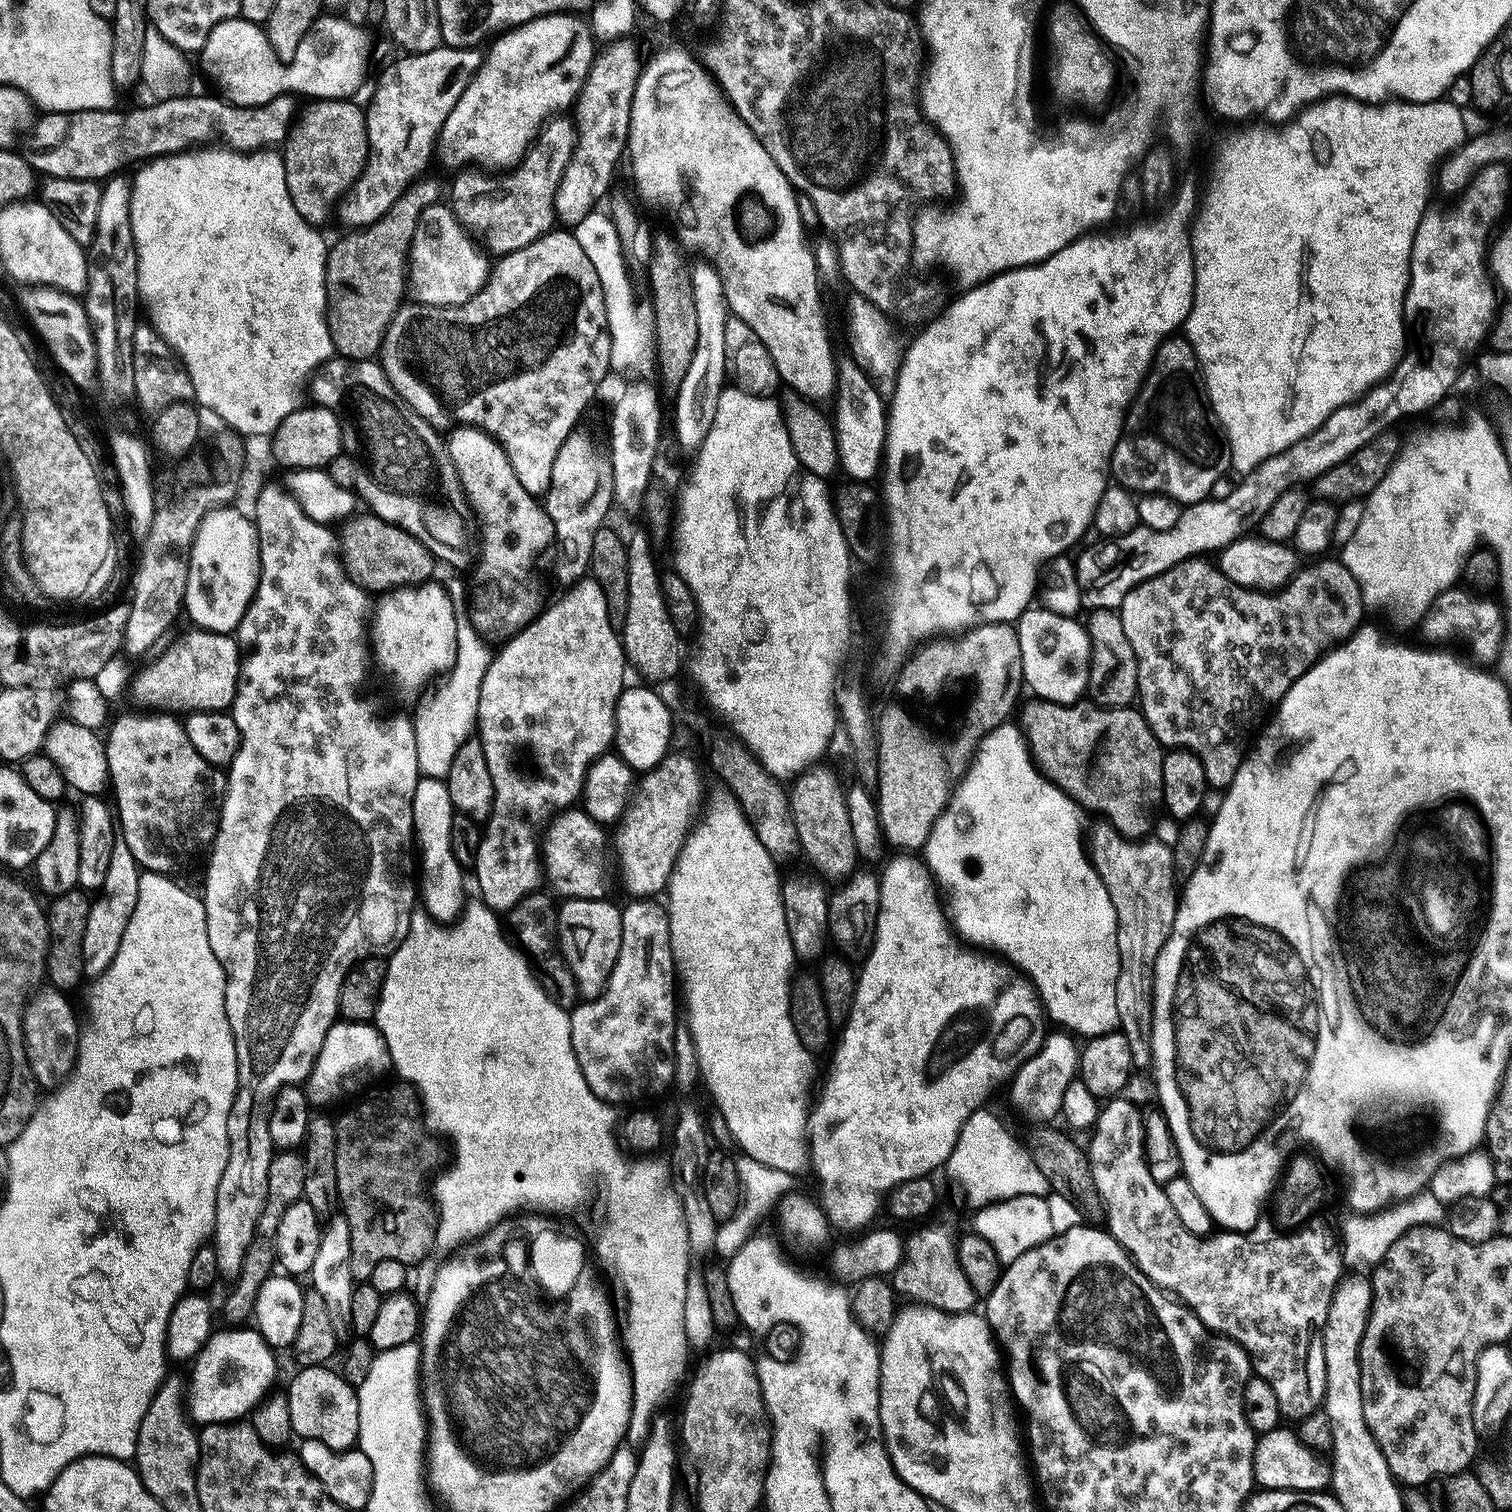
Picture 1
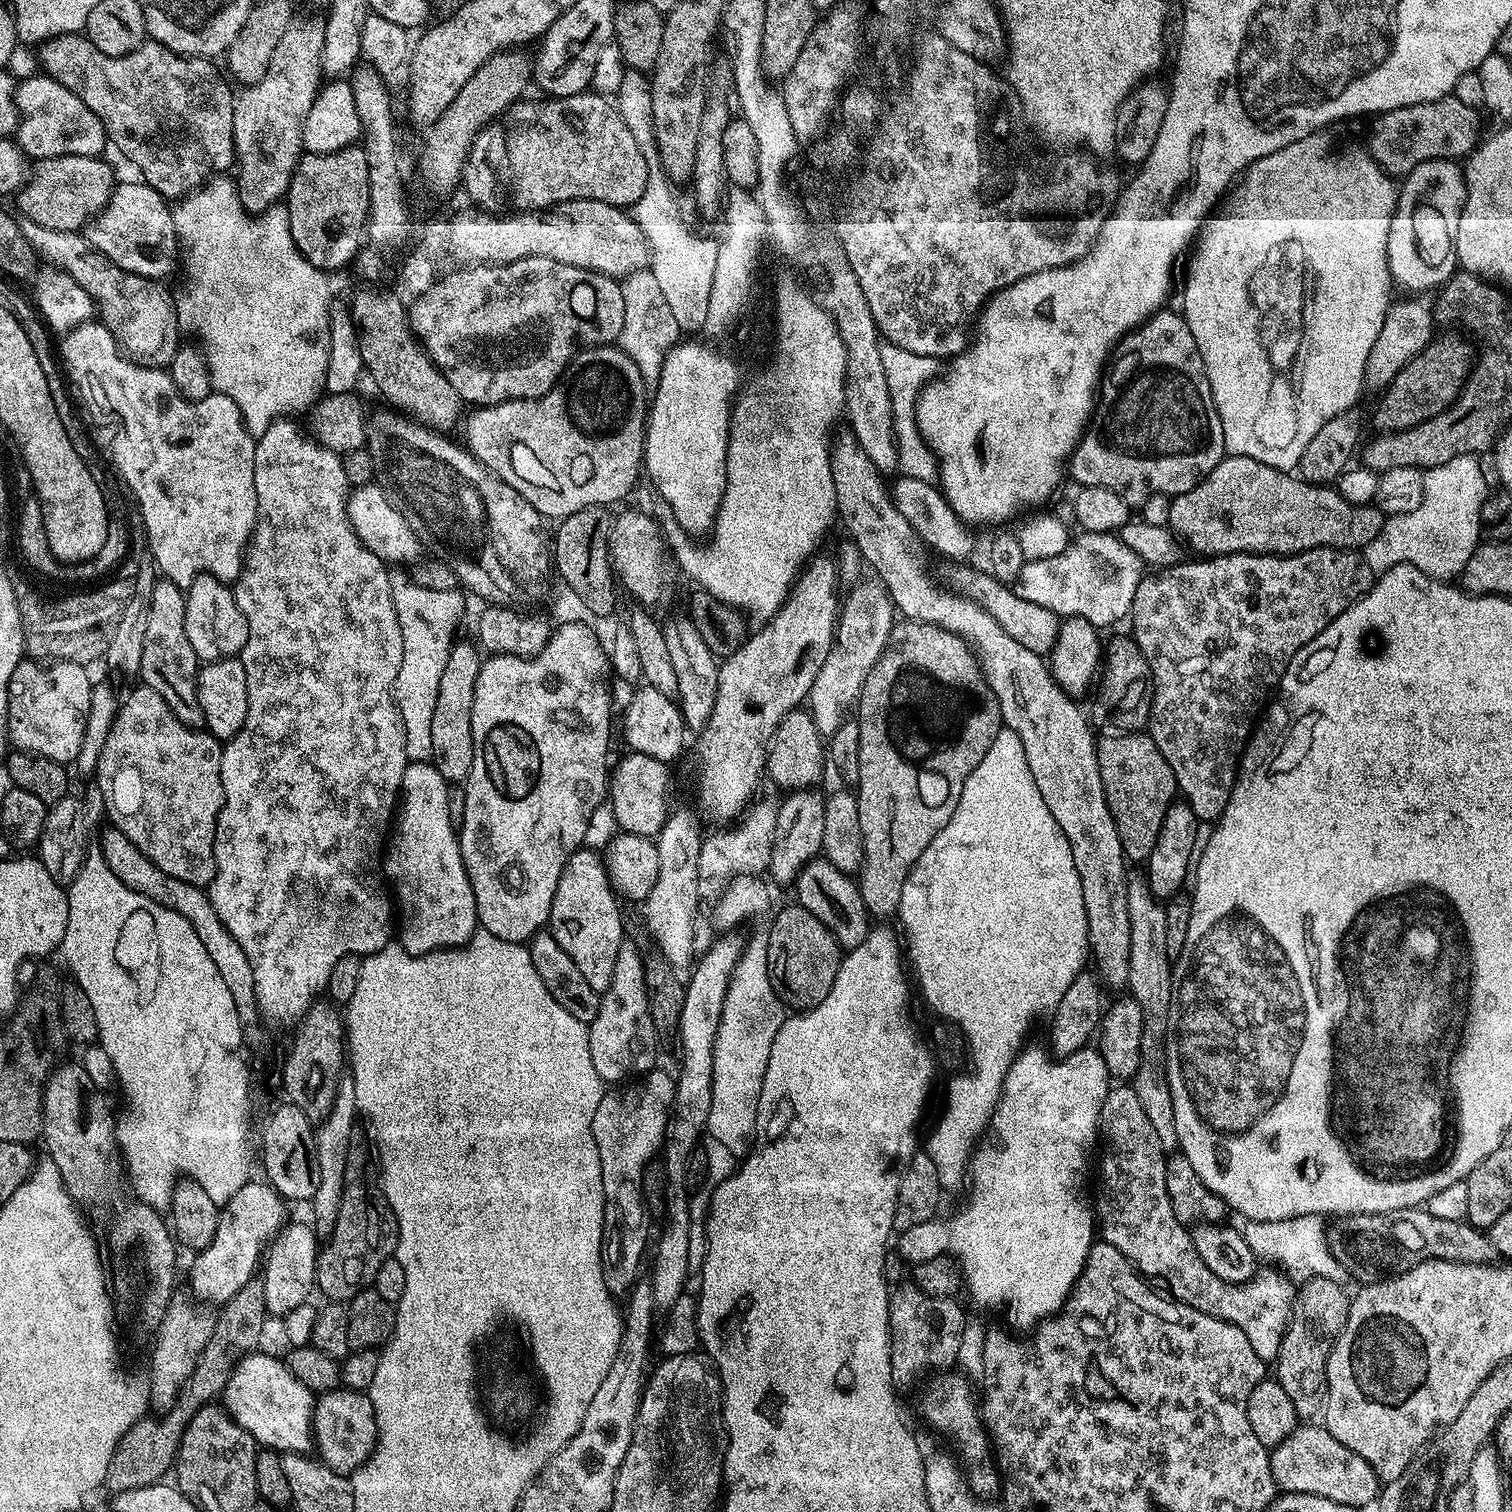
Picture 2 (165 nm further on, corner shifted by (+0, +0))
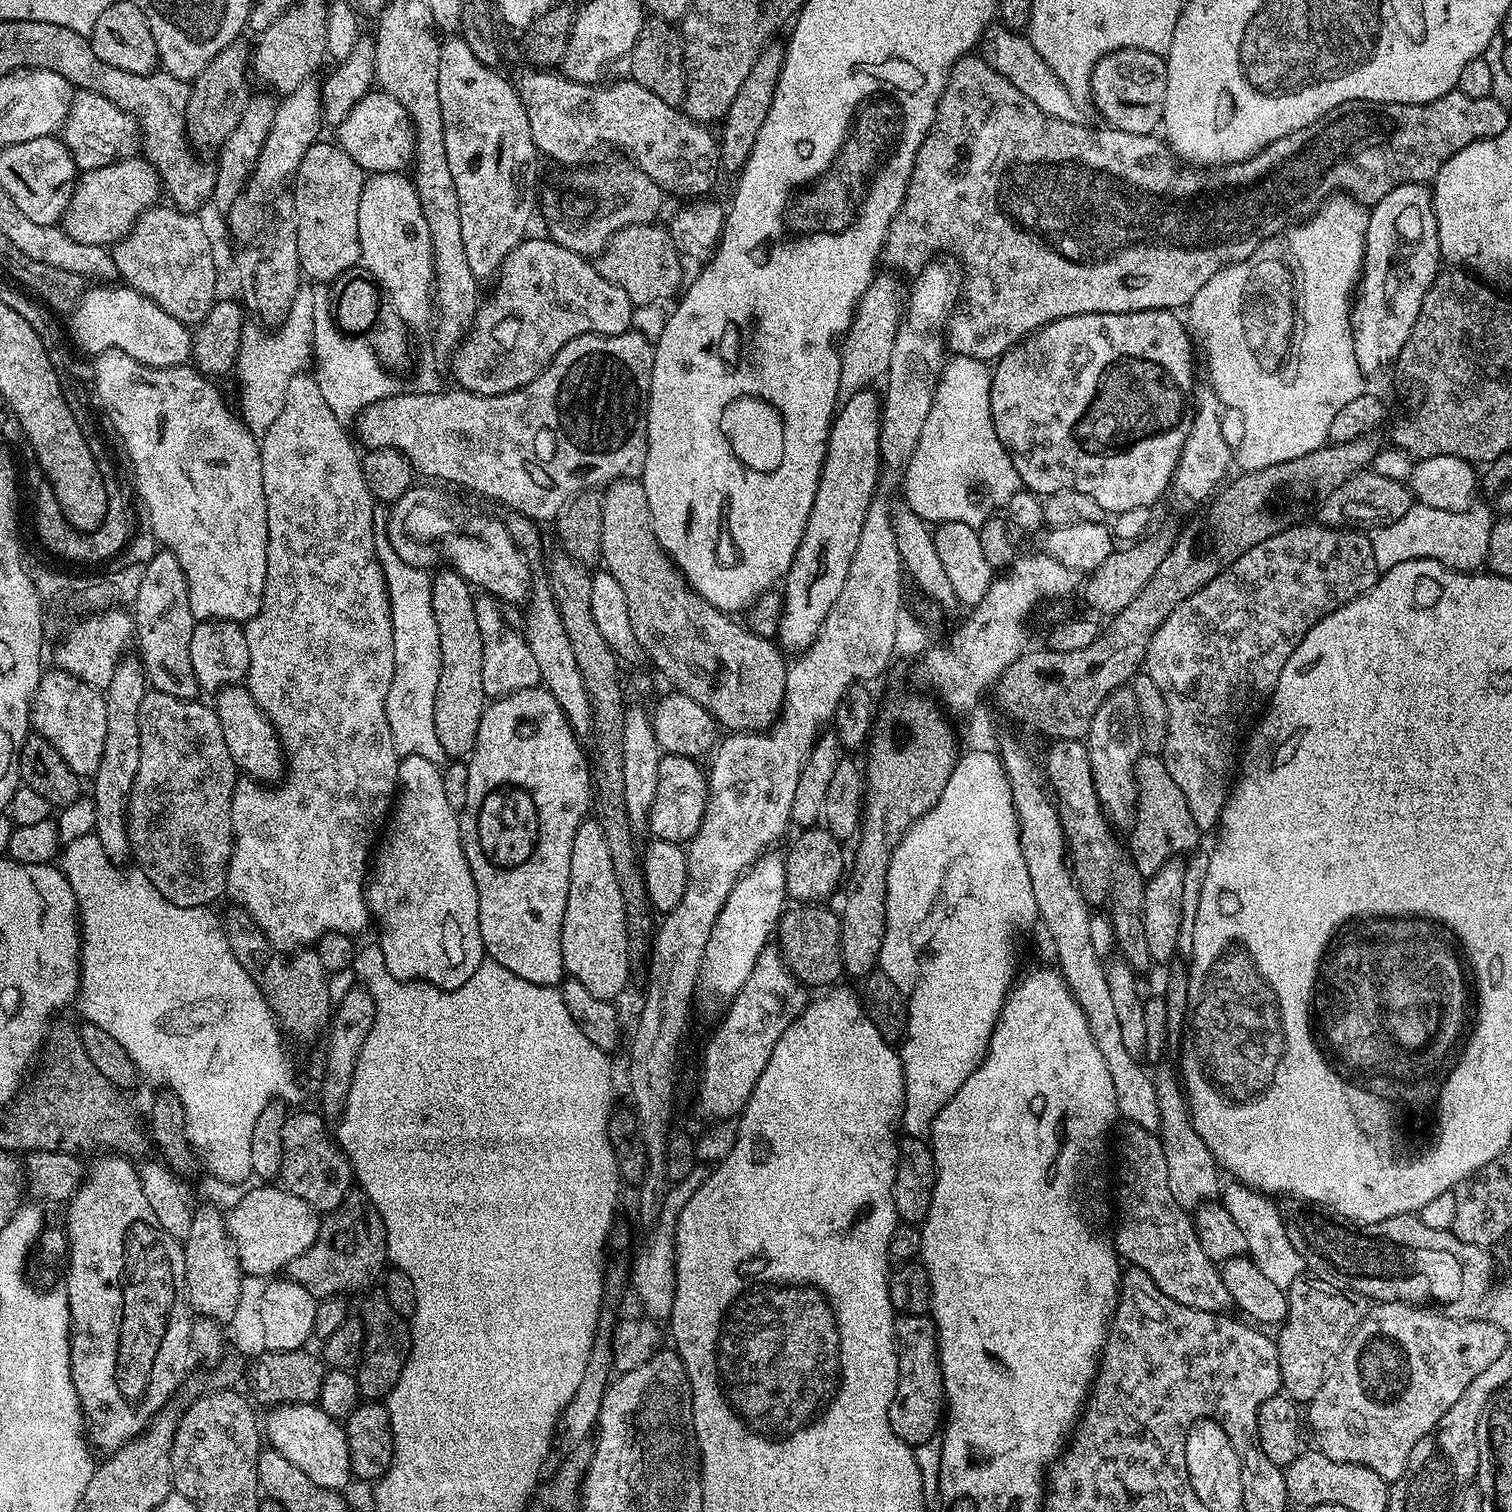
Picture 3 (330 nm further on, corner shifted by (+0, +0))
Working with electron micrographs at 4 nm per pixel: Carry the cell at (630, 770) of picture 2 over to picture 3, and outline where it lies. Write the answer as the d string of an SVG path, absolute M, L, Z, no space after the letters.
M661 755L658 762L658 784L650 806L647 831L657 840L687 845L694 838L706 810L708 777L691 756Z

